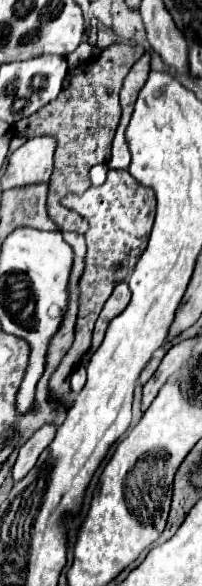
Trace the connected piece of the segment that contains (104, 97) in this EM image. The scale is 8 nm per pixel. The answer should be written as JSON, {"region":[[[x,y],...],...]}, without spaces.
{"region":[[[114,43],[98,57],[86,59],[80,63],[72,75],[68,87],[62,89],[58,99],[54,99],[50,105],[42,107],[38,115],[32,115],[24,121],[22,127],[16,127],[16,135],[20,137],[54,137],[58,147],[54,153],[54,173],[50,177],[50,191],[48,191],[48,217],[58,225],[60,231],[76,231],[86,233],[88,221],[78,215],[76,211],[70,211],[68,207],[62,207],[62,199],[68,193],[86,191],[90,187],[88,171],[96,163],[106,163],[110,159],[110,145],[114,131],[120,121],[120,103],[118,103],[118,91],[122,87],[122,81],[130,67],[138,61],[138,57],[144,53],[140,45],[128,45],[128,43]]]}

